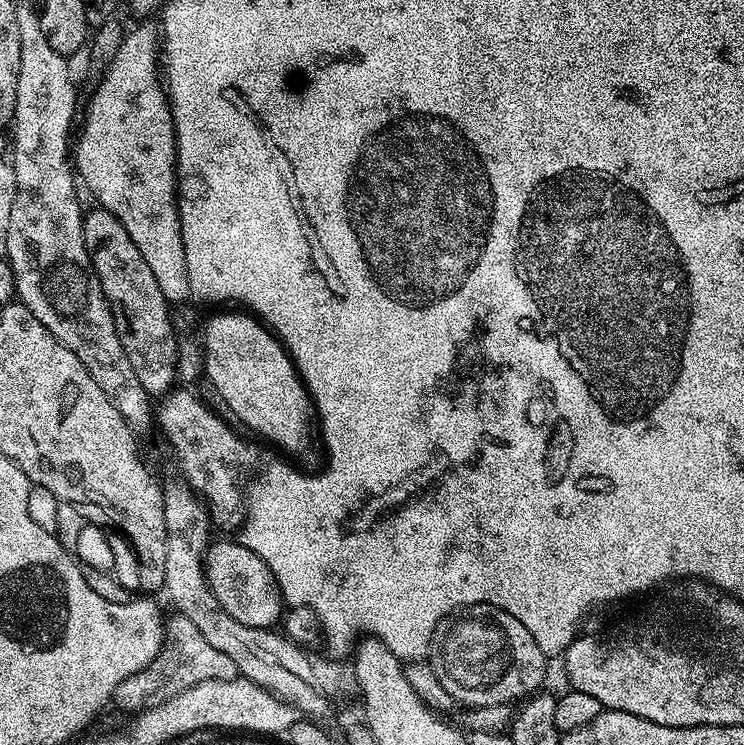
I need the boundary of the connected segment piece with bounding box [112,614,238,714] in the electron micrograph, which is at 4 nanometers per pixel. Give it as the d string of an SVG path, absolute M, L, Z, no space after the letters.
M172 614L172 617L169 615L166 620L163 648L141 672L136 672L117 686L112 700L122 711L135 714L174 698L174 694L182 694L182 690L190 690L190 686L198 686L198 682L230 682L237 679L237 676L231 658L210 646L210 642L206 642L206 638L199 632L198 626L190 622L190 618Z

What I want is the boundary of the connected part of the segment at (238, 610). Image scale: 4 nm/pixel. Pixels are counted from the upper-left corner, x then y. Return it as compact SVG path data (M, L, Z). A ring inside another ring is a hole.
M213 539L204 554L204 573L214 598L218 598L218 606L222 606L230 618L238 618L242 626L272 628L281 623L286 605L276 585L276 575L265 560L258 558L258 554L240 543L239 539Z

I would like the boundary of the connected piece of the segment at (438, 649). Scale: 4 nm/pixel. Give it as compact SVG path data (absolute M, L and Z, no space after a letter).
M469 604L463 614L452 614L441 620L432 633L430 663L434 674L438 674L438 682L442 682L442 690L446 690L457 705L468 704L464 706L473 709L509 705L514 699L518 702L533 695L544 680L546 657L538 650L538 642L534 642L530 630L526 630L518 618L489 604Z

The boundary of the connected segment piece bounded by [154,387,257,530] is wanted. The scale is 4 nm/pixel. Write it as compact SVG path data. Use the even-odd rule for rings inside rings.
M179 388L169 391L159 401L161 404L154 412L155 423L158 428L160 424L165 442L172 447L172 456L184 475L183 483L204 501L211 523L215 527L217 524L220 528L239 529L246 511L246 492L242 485L244 476L251 477L257 471L256 448L222 417L215 416L194 393Z

